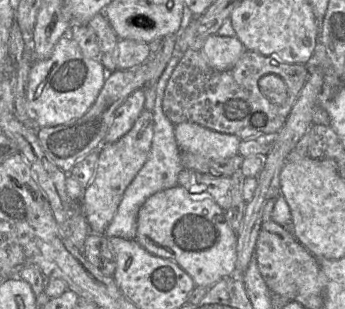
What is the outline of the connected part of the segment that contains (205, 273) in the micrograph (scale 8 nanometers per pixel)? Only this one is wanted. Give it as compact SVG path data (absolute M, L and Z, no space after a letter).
M180 185L153 194L142 204L137 216L135 241L152 255L173 260L193 279L195 286L210 287L229 277L236 266L237 233L228 225L225 210L211 199L188 193Z

